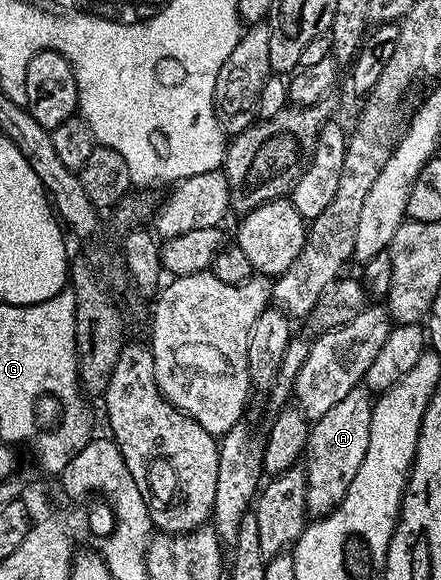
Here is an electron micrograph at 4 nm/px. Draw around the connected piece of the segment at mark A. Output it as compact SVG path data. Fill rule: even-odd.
M360 383L310 426L305 452L308 518L327 517L341 503L345 491L349 491L349 483L353 483L353 475L357 475L365 450L369 448L372 404L372 390Z

